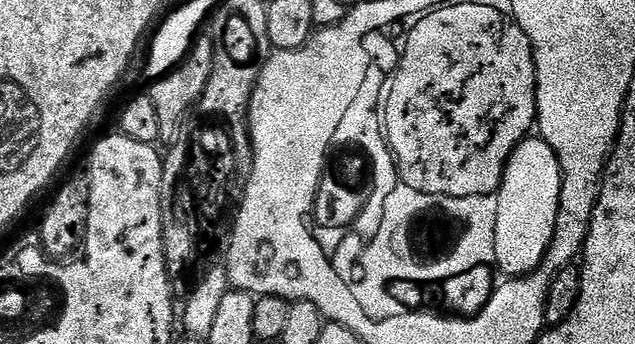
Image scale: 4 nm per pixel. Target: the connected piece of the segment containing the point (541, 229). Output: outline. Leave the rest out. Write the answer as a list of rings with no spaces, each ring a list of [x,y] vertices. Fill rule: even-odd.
[[[539,136],[524,138],[509,155],[494,199],[496,222],[492,225],[500,264],[509,273],[529,272],[535,264],[541,263],[545,251],[551,248],[557,227],[560,206],[557,189],[561,179],[561,165],[554,149]]]

